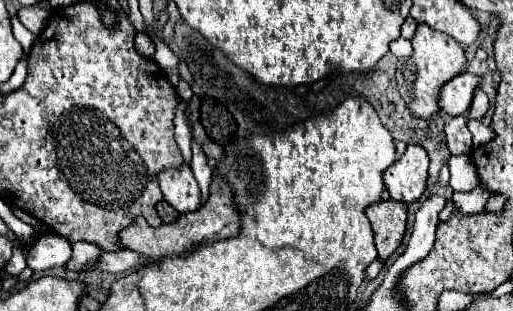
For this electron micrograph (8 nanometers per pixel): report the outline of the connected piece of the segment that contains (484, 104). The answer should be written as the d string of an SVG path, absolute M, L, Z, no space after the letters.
M477 87L477 89L475 89L473 103L471 103L471 107L469 107L469 115L471 115L473 119L481 119L483 113L487 113L487 109L489 109L489 99L487 99L485 91L483 91L481 87Z

